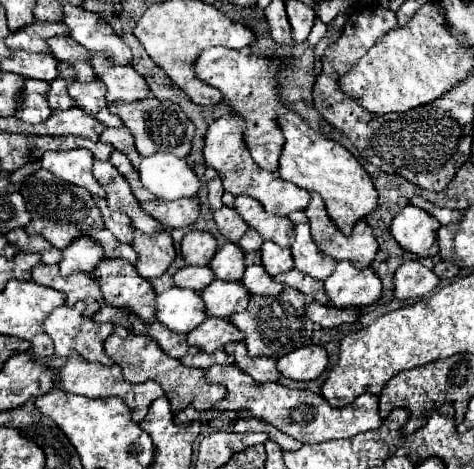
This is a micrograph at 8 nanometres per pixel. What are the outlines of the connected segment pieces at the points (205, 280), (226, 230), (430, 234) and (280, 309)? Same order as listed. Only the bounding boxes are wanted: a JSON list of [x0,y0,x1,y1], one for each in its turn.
[[174,266,216,292],[214,206,250,242],[390,204,440,258],[230,288,318,358]]

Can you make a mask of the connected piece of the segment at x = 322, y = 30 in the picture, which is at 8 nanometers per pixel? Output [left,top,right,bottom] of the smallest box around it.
[307,18,328,45]

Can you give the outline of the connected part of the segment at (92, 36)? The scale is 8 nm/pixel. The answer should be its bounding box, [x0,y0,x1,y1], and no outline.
[64,4,132,64]

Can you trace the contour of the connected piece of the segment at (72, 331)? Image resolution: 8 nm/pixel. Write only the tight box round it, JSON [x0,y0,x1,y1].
[44,302,130,364]

